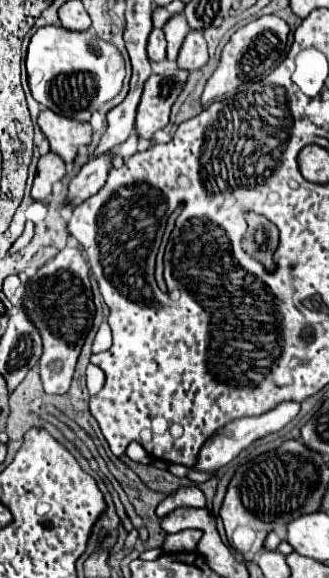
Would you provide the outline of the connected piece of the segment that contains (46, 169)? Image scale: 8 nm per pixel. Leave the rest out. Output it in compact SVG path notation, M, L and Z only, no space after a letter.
M47 153L39 159L37 165L37 175L33 181L33 189L31 189L31 197L35 201L47 201L47 197L53 191L53 183L61 181L65 177L65 163L63 159L59 159L59 155Z

